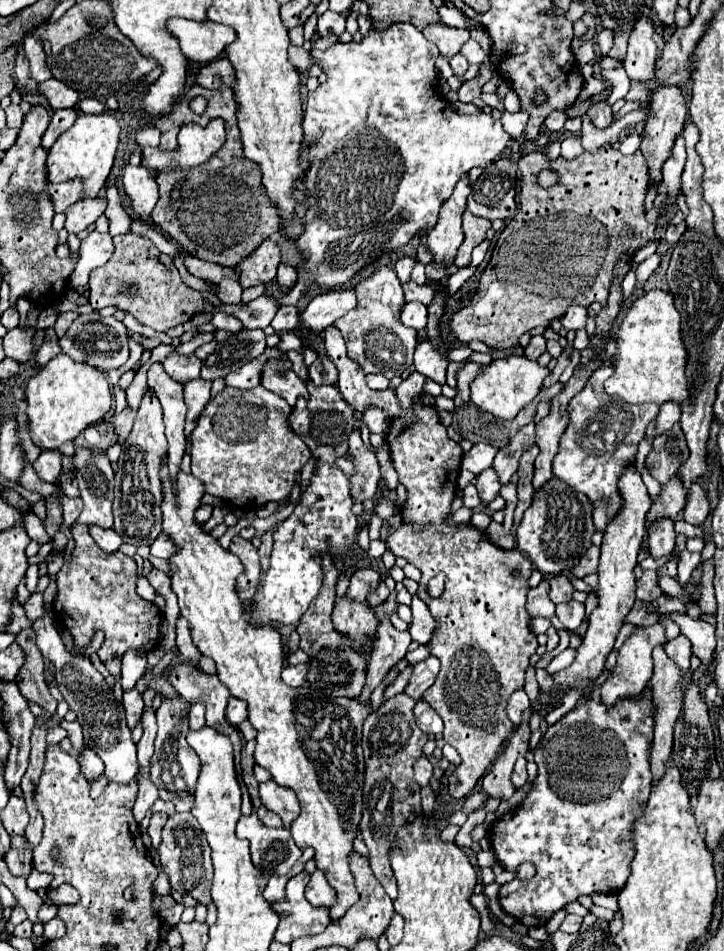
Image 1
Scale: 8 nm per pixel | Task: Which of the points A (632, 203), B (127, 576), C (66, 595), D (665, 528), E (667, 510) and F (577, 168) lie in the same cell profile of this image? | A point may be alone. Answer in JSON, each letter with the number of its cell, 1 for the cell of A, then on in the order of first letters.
{"A":1,"B":2,"C":2,"D":3,"E":4,"F":1}

